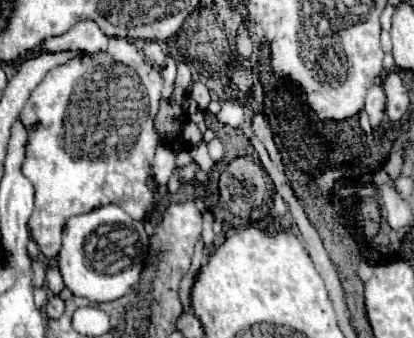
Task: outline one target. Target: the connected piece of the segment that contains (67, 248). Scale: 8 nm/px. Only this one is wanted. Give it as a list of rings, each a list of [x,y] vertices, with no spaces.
[[[104,205],[66,221],[58,253],[58,269],[66,287],[74,295],[86,297],[92,303],[116,301],[138,281],[146,251],[148,235],[142,221],[132,219],[118,205]]]

